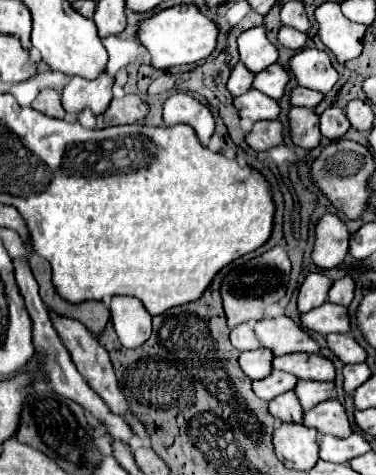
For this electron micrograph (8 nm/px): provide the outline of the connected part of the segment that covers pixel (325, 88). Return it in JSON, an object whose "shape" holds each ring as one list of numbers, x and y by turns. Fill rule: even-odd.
{"shape":[[301,49,289,59,287,69,297,79,297,85,321,91,323,95,327,95,339,79,329,55,317,49]]}

